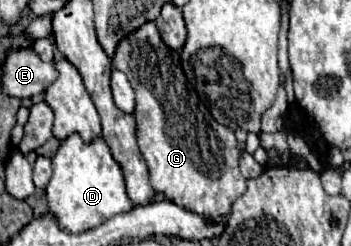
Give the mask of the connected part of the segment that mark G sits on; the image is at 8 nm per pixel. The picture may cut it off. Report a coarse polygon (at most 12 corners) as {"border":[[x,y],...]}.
{"border":[[154,22],[112,58],[136,94],[150,184],[208,218],[246,190],[242,150]]}

